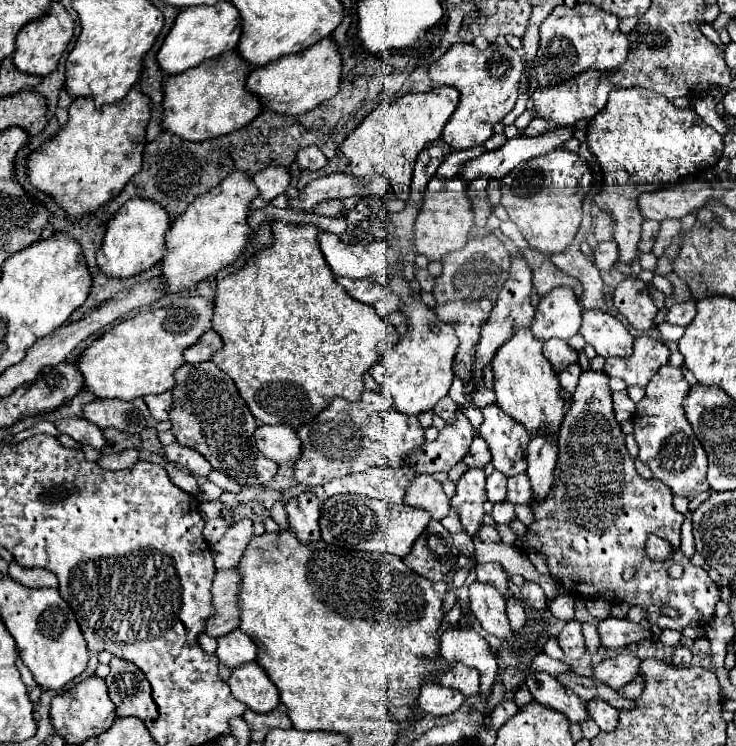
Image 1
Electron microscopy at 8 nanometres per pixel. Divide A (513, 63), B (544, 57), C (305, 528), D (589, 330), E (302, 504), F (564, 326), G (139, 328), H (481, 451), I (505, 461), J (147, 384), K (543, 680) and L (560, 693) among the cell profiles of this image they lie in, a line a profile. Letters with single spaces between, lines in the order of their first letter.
A
B
C E
D
F
G J
H
I
K L

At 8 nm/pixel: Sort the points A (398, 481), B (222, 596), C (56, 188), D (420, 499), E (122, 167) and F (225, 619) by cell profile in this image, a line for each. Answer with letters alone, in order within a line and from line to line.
A
B F
C E
D

